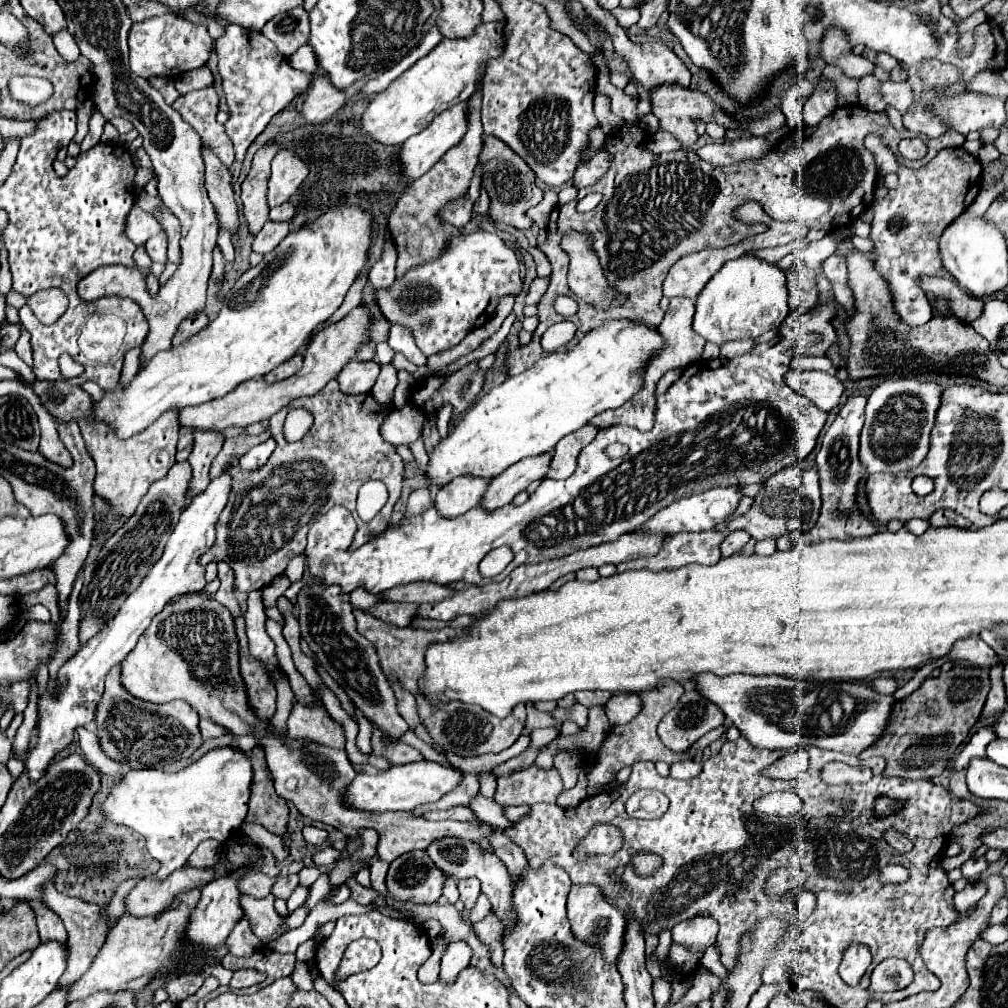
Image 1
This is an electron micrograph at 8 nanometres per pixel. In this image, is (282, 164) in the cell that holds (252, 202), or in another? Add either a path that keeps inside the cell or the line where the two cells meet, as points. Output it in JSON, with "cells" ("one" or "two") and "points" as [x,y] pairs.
{"cells":"two","points":[[270,208],[267,197],[268,184],[271,174],[270,168],[271,163],[273,162],[275,155],[277,155],[279,149]]}

